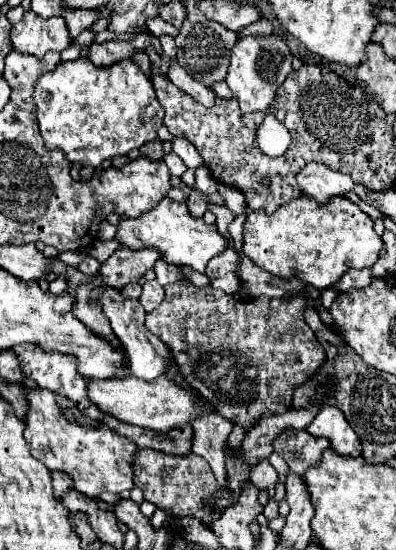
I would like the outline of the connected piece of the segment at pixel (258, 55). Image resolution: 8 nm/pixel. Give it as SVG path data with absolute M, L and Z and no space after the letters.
M247 35L231 49L231 63L227 69L227 85L239 101L243 113L269 111L277 87L291 73L291 51L279 35Z

